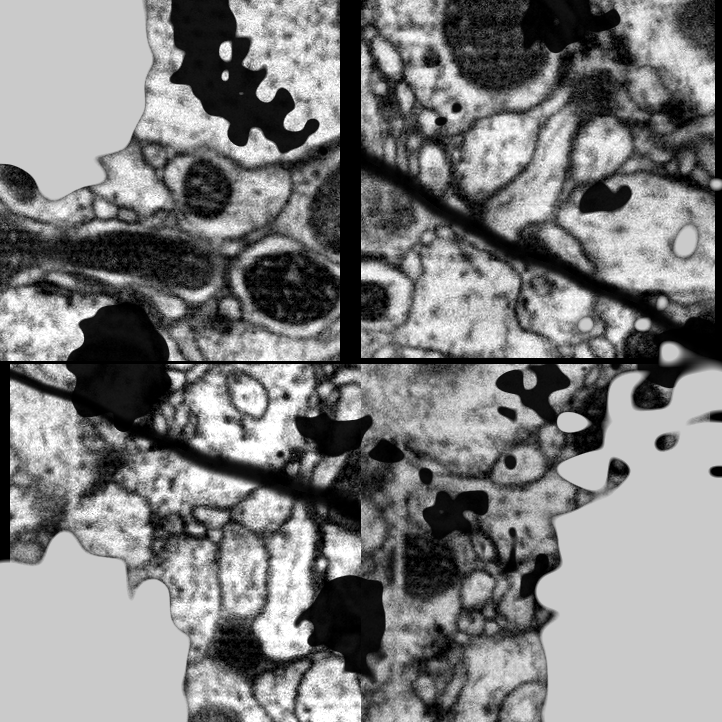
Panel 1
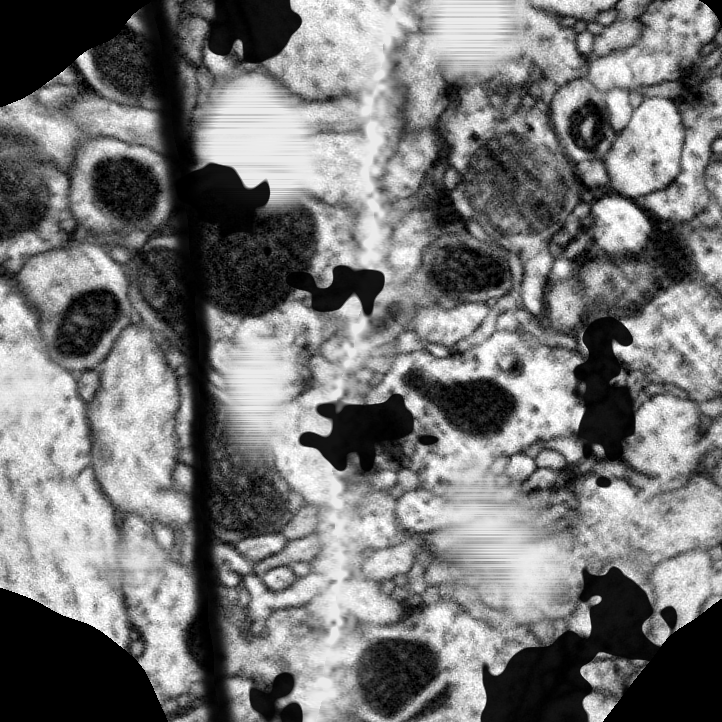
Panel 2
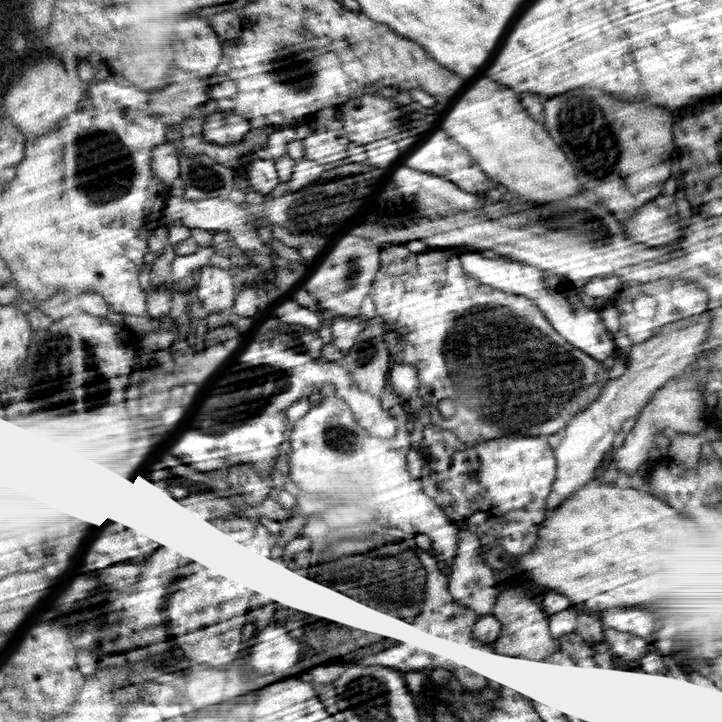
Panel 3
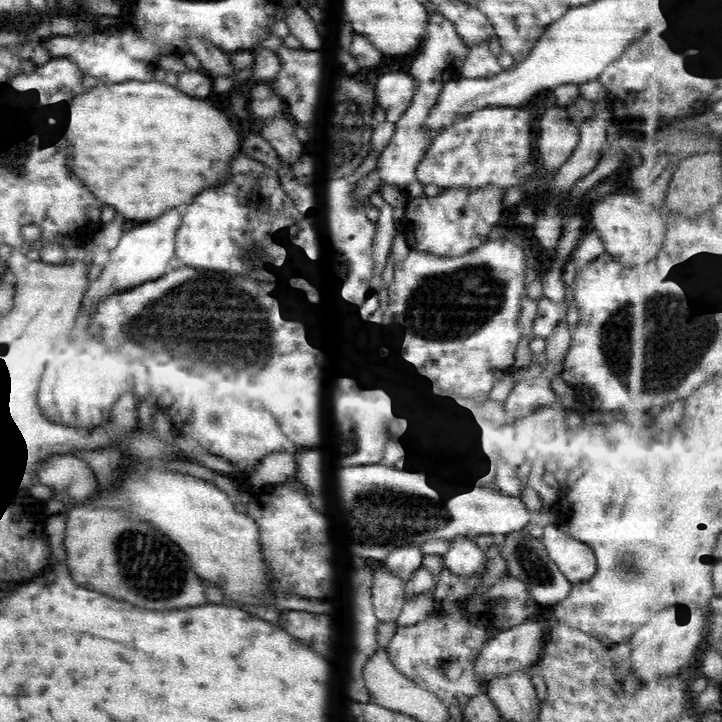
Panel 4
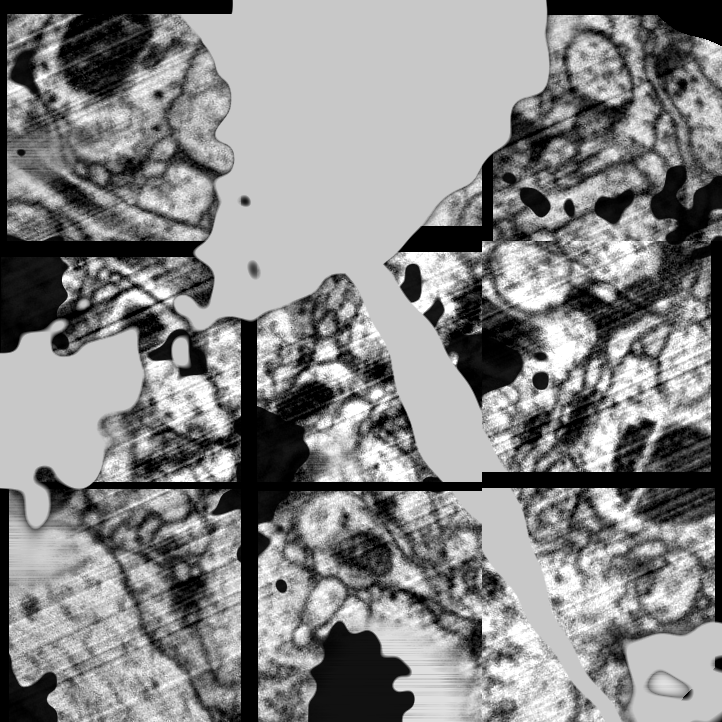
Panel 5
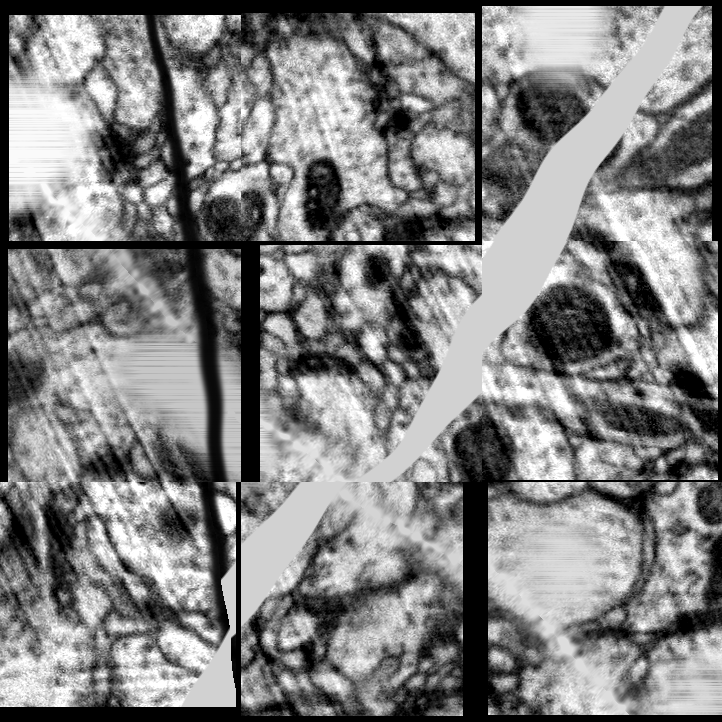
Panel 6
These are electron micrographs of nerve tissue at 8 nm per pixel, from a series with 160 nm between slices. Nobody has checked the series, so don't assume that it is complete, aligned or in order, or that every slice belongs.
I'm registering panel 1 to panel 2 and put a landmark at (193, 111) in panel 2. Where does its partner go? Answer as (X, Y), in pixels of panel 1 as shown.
(629, 91)

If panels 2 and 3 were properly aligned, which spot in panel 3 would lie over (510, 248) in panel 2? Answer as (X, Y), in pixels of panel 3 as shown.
(325, 533)

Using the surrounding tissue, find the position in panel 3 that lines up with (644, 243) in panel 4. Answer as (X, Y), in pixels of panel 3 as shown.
(62, 530)

